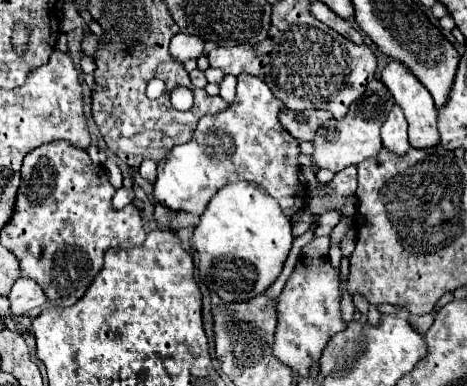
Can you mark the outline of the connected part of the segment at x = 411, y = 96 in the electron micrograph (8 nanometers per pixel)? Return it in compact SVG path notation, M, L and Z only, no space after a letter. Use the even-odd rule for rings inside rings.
M391 59L387 63L387 67L381 73L381 81L387 85L387 89L391 91L391 95L395 97L397 105L403 109L407 123L409 123L409 143L413 147L433 147L437 145L437 107L433 103L431 93L425 89L425 85L409 71L405 69L405 65L397 59Z

